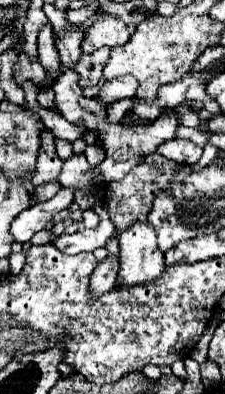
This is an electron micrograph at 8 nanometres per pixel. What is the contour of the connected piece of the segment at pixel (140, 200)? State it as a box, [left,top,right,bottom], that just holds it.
[104,152,178,230]

